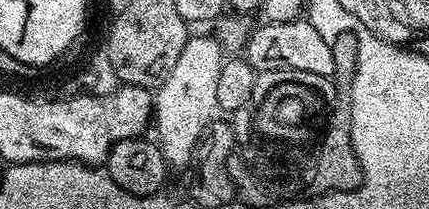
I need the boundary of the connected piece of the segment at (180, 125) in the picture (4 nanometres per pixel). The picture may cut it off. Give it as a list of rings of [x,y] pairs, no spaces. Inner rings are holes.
[[[194,34],[183,45],[179,61],[171,68],[171,73],[156,88],[152,122],[157,123],[156,142],[159,144],[166,168],[185,167],[194,162],[197,144],[201,136],[214,122],[218,114],[217,88],[219,69],[223,62],[223,48],[212,34]]]

